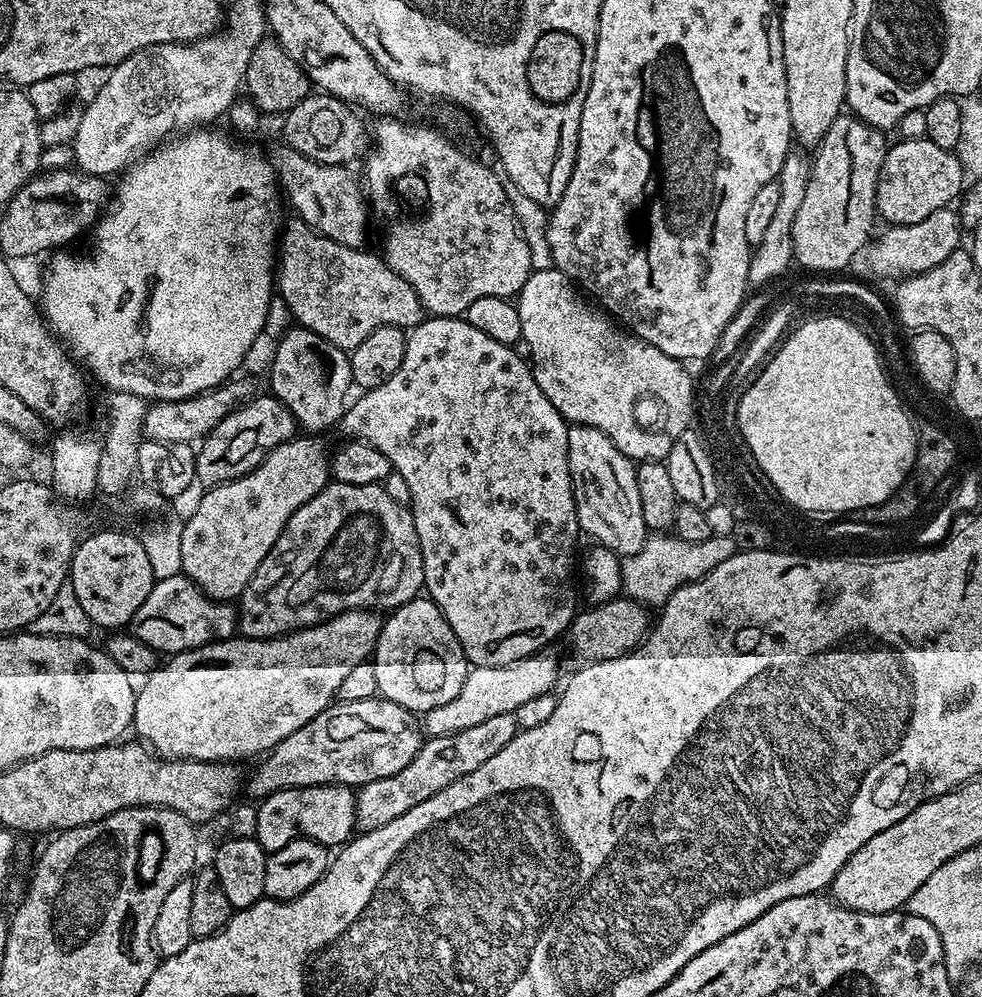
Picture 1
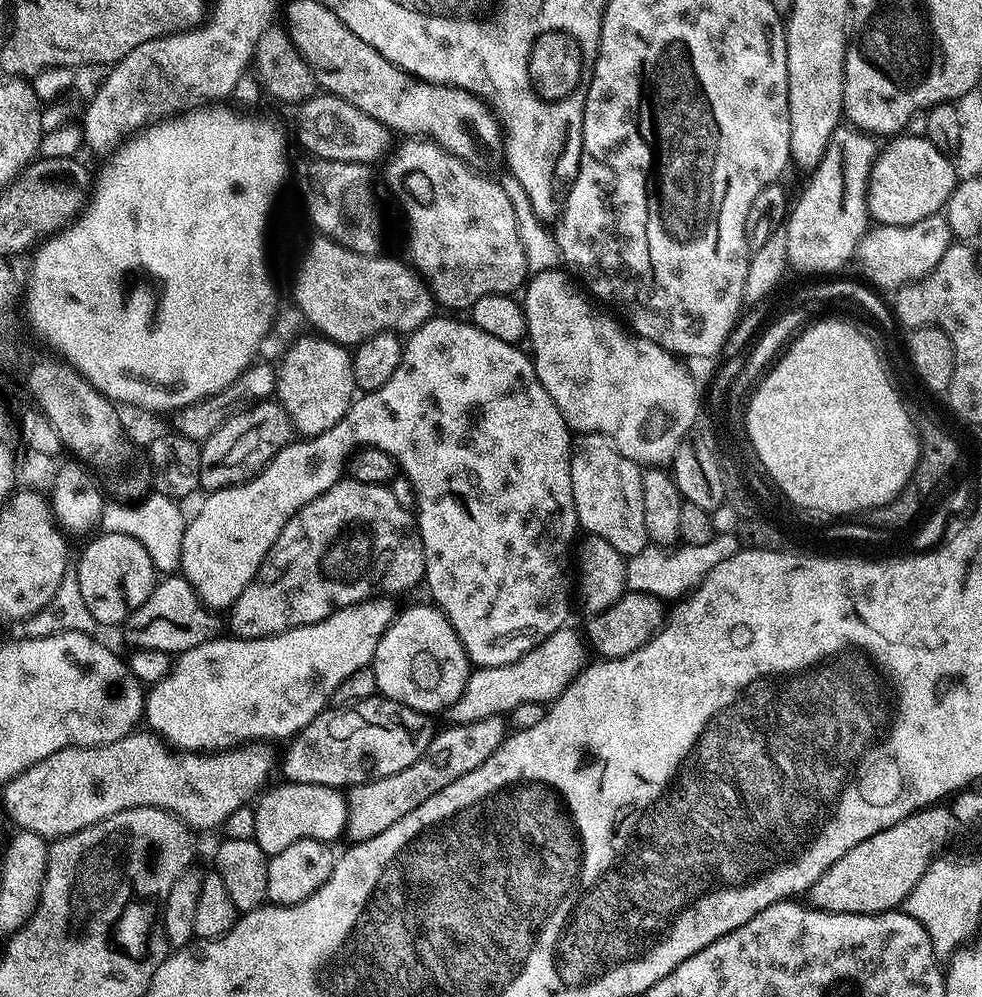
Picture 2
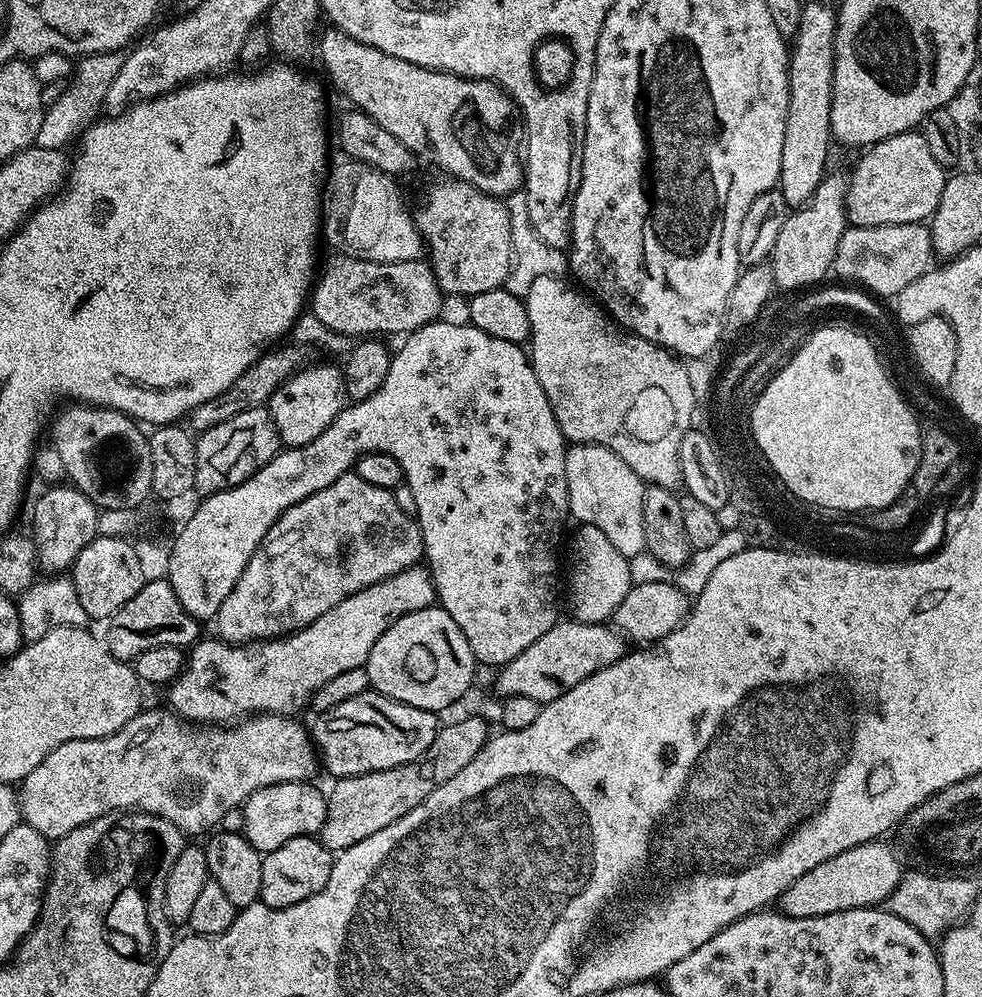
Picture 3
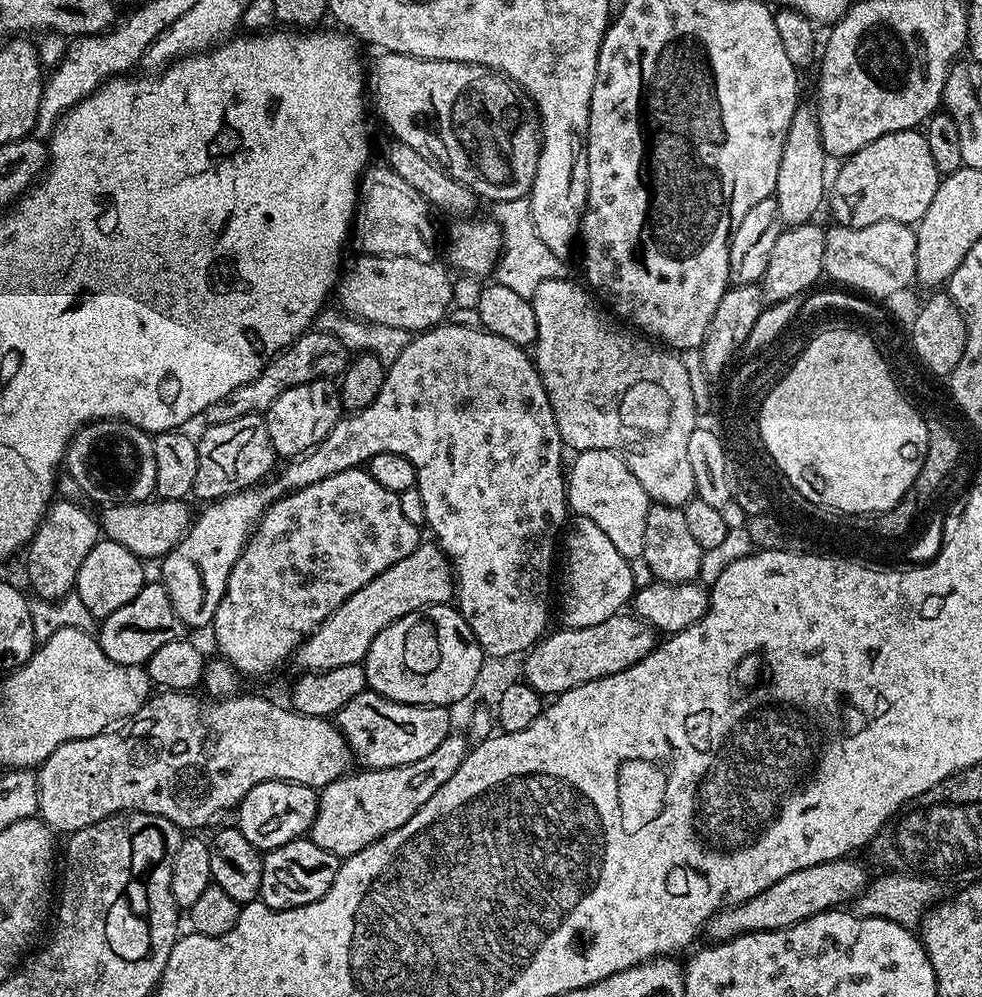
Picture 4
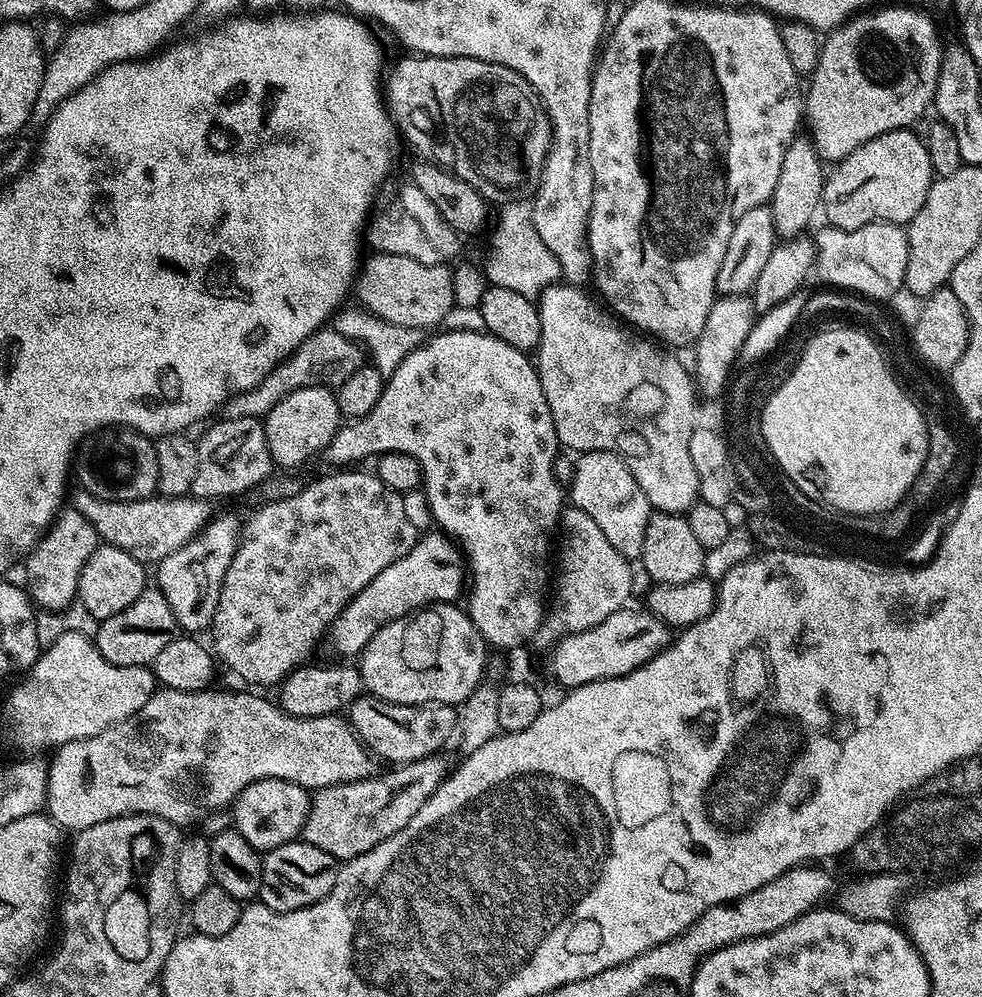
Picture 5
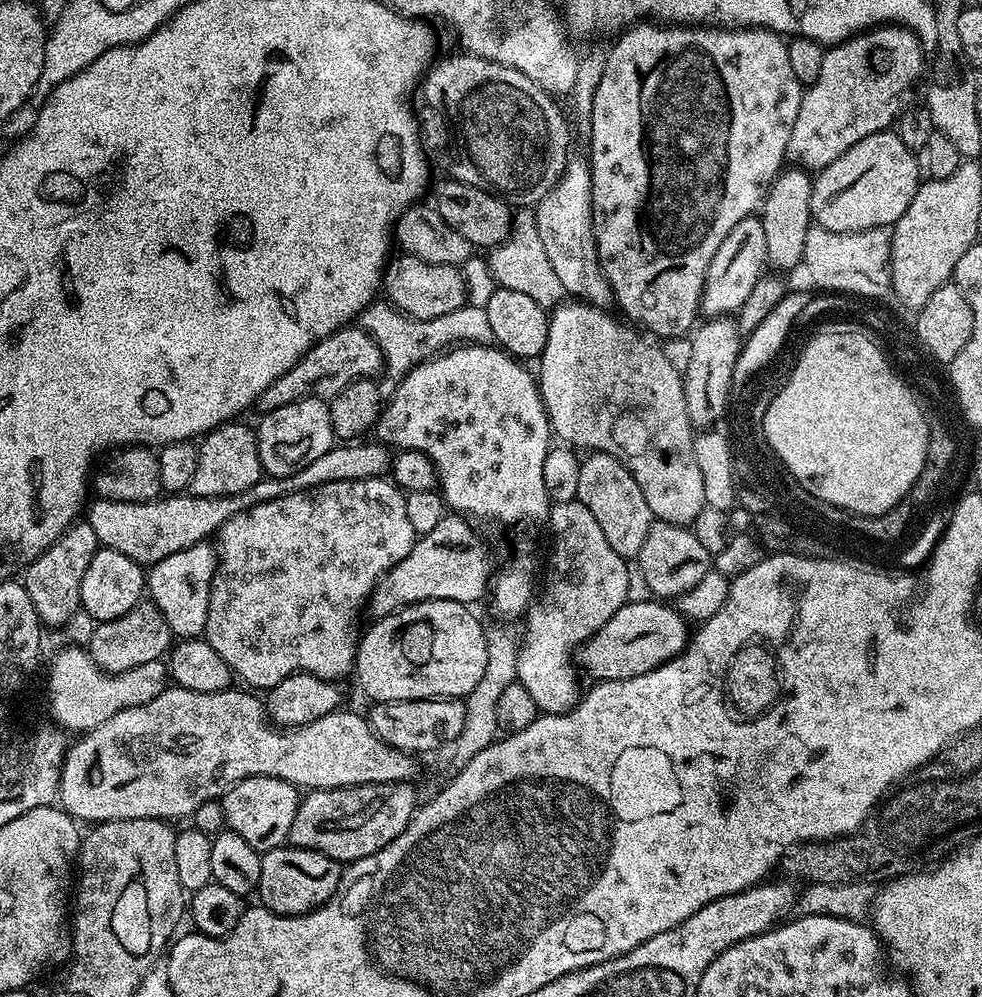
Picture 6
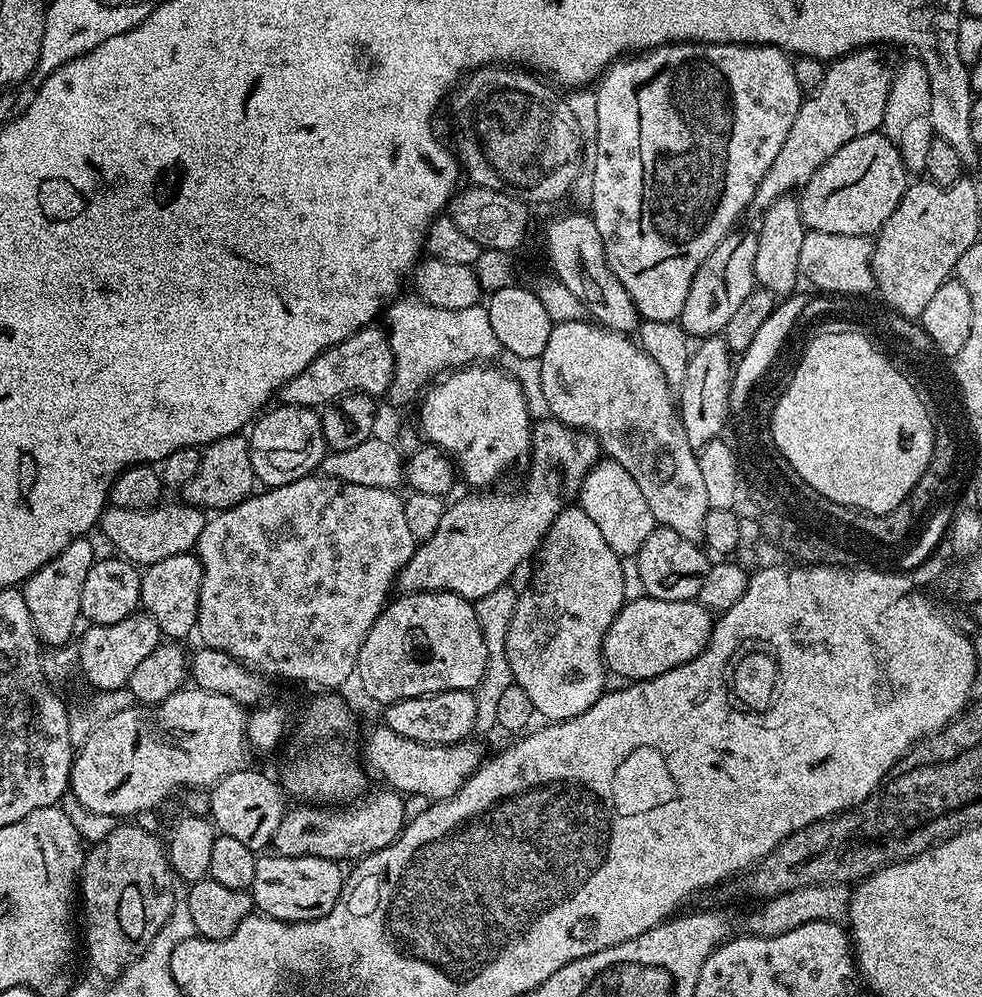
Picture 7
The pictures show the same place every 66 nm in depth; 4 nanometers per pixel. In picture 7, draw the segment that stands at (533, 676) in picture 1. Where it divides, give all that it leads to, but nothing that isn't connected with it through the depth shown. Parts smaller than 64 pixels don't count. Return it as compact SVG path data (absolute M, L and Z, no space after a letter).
M644 595L637 600L629 600L610 622L610 630L606 630L600 653L604 655L604 667L609 673L621 676L621 681L653 680L658 674L666 674L666 670L674 670L674 666L682 666L690 662L707 646L712 637L714 616L709 609L696 600L659 600Z

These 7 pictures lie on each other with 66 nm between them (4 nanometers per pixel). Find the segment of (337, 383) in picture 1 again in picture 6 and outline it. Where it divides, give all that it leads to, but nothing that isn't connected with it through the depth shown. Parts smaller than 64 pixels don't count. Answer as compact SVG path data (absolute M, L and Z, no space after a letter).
M304 396L298 402L290 402L290 406L278 406L278 410L265 412L259 418L260 428L257 427L255 433L260 466L269 477L297 474L337 443L328 400L319 396Z

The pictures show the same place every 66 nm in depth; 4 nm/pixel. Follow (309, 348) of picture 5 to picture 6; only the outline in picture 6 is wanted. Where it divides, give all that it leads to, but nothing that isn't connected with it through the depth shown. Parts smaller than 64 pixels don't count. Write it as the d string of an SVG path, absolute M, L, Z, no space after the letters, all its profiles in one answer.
M359 326L342 327L319 340L296 365L282 374L282 378L274 378L274 382L266 386L258 401L259 411L273 412L278 410L278 406L290 406L290 402L298 402L304 396L337 396L346 386L350 386L350 382L379 377L384 367L383 352L368 331Z

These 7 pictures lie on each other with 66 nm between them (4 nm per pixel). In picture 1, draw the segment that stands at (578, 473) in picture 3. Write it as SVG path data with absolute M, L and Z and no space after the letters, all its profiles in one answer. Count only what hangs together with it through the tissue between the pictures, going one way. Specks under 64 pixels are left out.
M577 424L568 429L568 465L581 533L585 537L593 536L596 539L593 541L599 547L608 548L621 558L638 554L650 533L646 526L646 518L642 518L642 501L638 499L636 464L629 460L626 454L622 454L622 450L618 450L618 446L614 446L612 439L602 430Z

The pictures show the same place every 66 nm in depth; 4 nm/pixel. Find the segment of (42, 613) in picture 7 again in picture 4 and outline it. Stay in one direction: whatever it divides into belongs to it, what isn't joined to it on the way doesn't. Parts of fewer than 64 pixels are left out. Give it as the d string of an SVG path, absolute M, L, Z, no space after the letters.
M57 499L49 507L43 522L32 535L28 552L28 584L36 591L41 600L60 601L76 587L78 570L82 570L82 562L86 554L101 539L101 525L97 517L91 516L84 508L71 504L68 500Z

